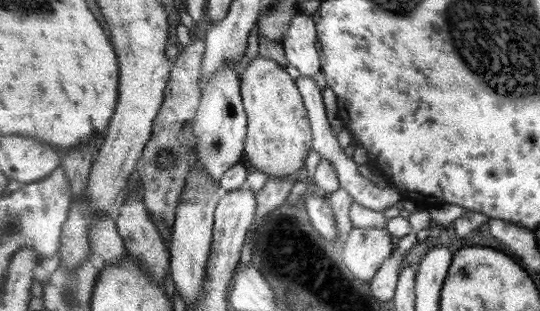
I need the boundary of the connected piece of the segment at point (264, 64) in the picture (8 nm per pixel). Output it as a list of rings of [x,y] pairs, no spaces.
[[[258,55],[239,78],[242,104],[248,119],[244,139],[244,160],[271,177],[304,173],[307,154],[312,149],[311,126],[302,95],[295,81],[276,61]]]

